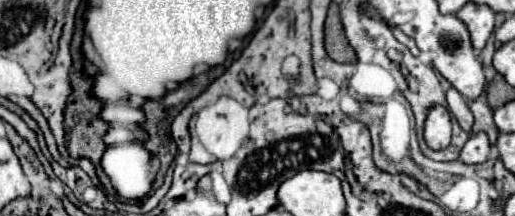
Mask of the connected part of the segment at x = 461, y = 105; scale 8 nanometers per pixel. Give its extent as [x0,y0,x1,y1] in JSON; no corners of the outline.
[447,88,473,132]

